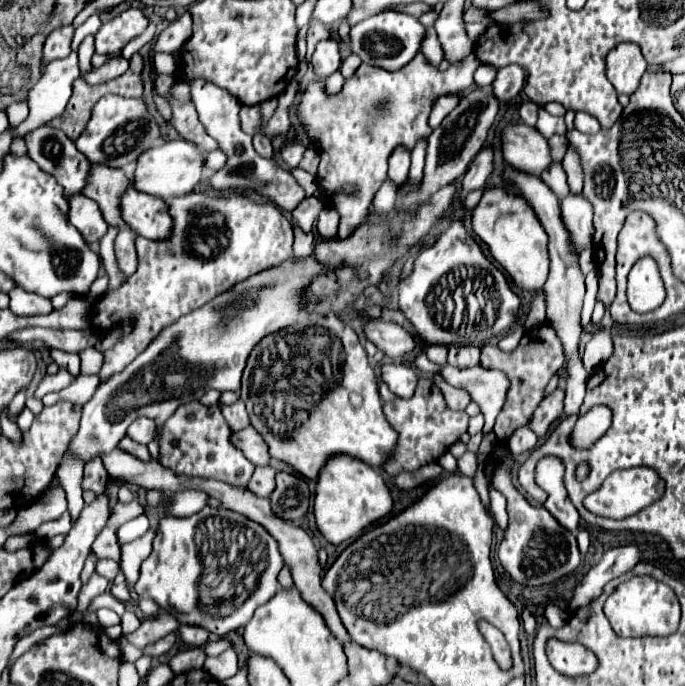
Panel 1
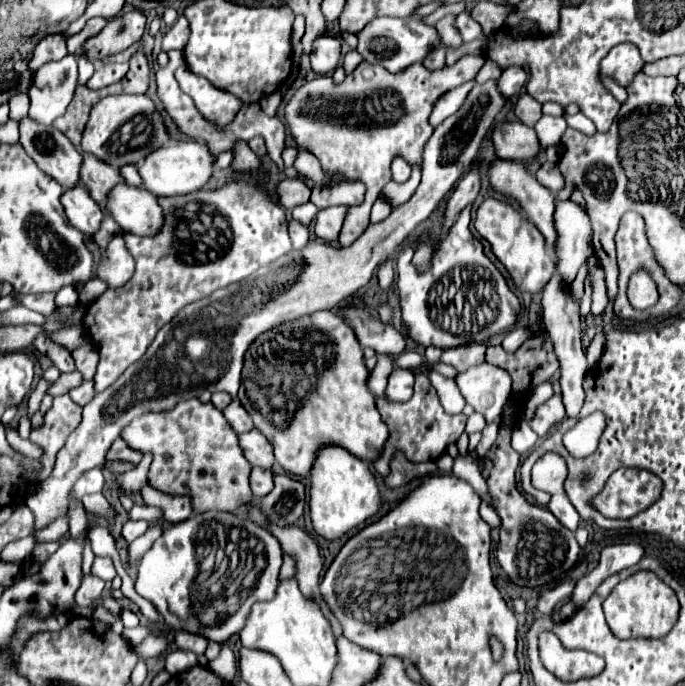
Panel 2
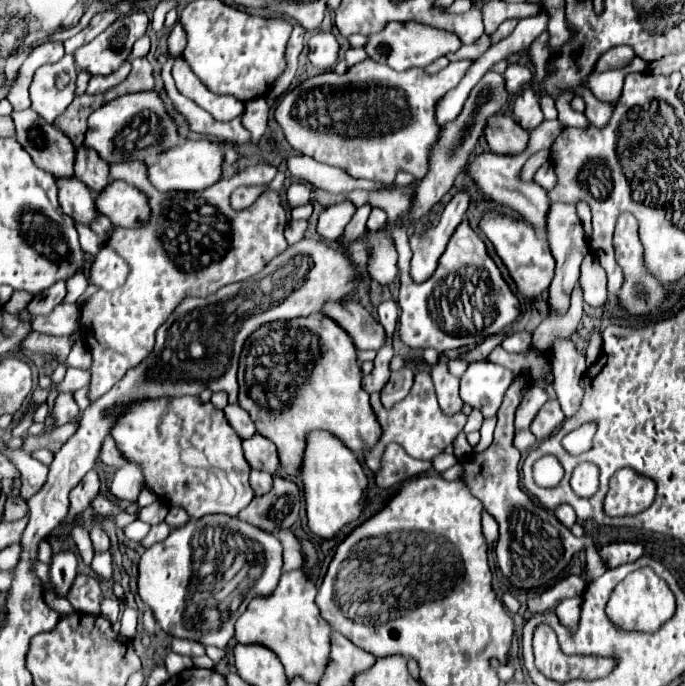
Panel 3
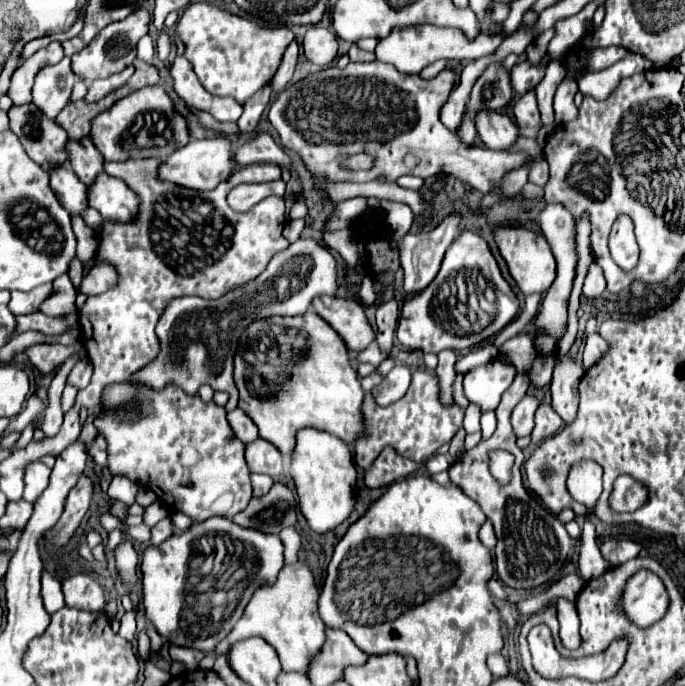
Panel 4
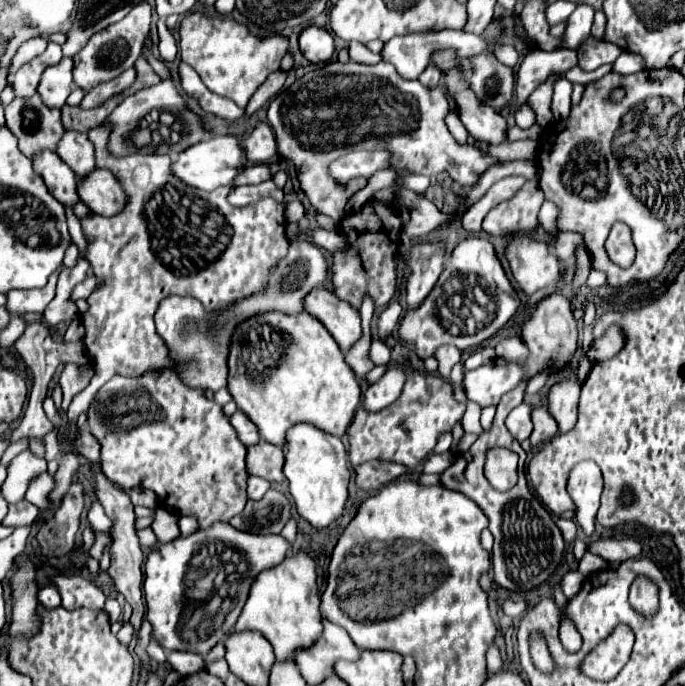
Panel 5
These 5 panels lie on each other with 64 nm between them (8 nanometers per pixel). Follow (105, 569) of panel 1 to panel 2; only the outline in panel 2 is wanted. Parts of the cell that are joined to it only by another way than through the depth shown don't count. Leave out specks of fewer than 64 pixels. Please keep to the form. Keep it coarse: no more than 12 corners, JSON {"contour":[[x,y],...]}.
{"contour":[[96,556],[92,574],[104,582],[116,576],[112,558]]}

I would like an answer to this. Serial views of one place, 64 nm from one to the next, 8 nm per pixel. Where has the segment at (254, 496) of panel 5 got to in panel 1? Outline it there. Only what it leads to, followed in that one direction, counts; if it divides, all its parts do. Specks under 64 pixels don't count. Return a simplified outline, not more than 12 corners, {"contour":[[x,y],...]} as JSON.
{"contour":[[258,466],[248,490],[268,498],[274,488],[274,468]]}

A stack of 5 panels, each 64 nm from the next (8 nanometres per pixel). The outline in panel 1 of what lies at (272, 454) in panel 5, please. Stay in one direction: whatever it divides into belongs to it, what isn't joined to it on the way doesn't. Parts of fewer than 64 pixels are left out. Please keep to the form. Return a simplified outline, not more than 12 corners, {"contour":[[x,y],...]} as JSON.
{"contour":[[252,426],[232,442],[254,466],[268,466],[268,446]]}

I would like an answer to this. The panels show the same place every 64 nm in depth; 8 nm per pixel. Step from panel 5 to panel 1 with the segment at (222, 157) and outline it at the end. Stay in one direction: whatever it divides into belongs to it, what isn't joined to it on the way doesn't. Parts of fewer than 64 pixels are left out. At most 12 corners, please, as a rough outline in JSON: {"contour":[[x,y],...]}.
{"contour":[[188,140],[146,150],[134,188],[162,200],[190,194],[204,154]]}

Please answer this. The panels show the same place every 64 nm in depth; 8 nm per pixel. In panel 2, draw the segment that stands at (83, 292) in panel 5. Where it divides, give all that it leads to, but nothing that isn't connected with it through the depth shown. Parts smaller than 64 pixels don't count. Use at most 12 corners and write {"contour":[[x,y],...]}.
{"contour":[[114,236],[100,258],[96,278],[118,288],[134,272],[124,240]]}

